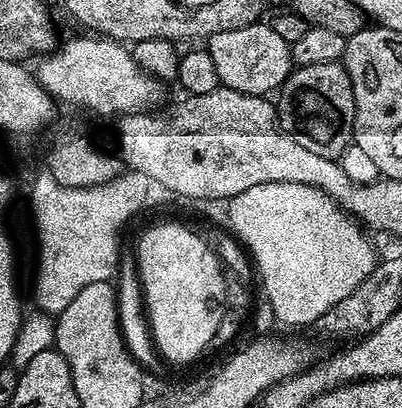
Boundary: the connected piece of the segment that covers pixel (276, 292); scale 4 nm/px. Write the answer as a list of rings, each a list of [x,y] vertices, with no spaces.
[[[267,182],[263,186],[251,186],[251,190],[243,190],[243,194],[228,201],[227,208],[229,208],[230,224],[228,227],[231,229],[232,235],[247,249],[248,255],[255,265],[256,275],[261,275],[261,284],[265,287],[264,299],[271,302],[273,315],[280,323],[282,320],[285,324],[316,325],[317,320],[323,318],[323,314],[327,314],[327,310],[331,310],[331,306],[335,306],[335,302],[343,302],[343,298],[347,298],[347,294],[351,294],[351,290],[355,290],[355,286],[359,286],[359,282],[363,282],[363,278],[367,278],[367,274],[371,274],[371,270],[375,270],[375,266],[379,263],[379,255],[377,256],[376,250],[365,238],[364,234],[366,235],[366,233],[330,196],[323,194],[323,190],[319,190],[315,186],[303,186],[295,182]]]

